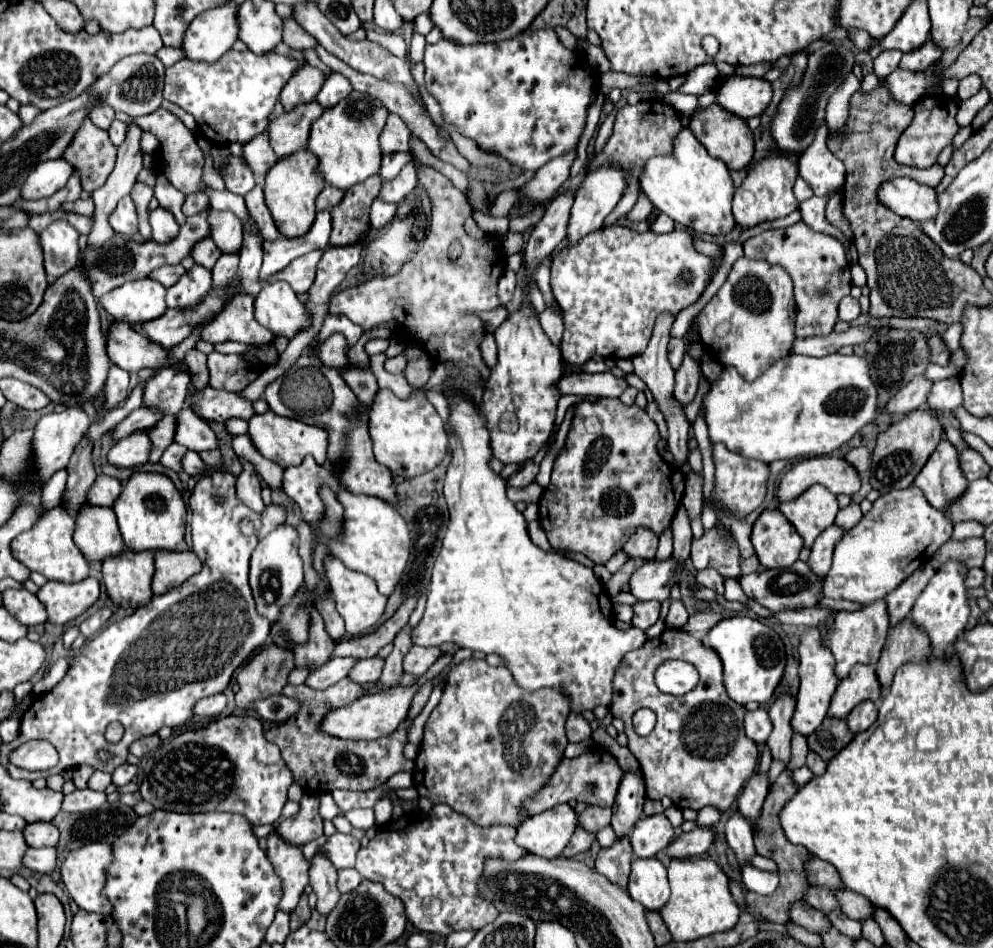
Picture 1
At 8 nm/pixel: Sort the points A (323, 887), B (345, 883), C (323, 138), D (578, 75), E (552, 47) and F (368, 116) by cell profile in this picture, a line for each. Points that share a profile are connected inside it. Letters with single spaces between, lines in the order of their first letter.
A
B
C F
D E

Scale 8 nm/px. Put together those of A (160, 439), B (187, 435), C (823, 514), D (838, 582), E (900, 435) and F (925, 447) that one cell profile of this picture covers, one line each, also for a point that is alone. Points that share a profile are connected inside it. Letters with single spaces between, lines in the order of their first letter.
A
B
C
D
E F

